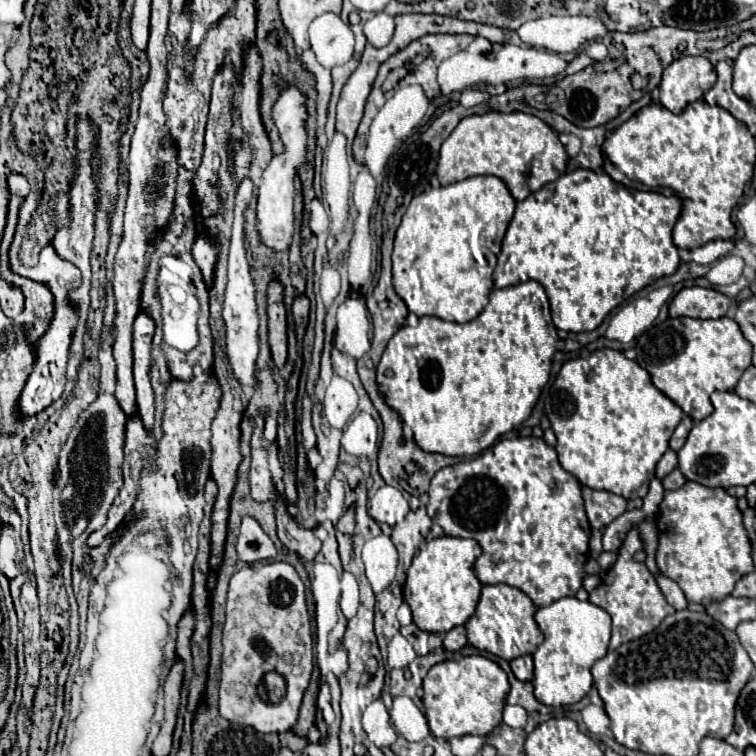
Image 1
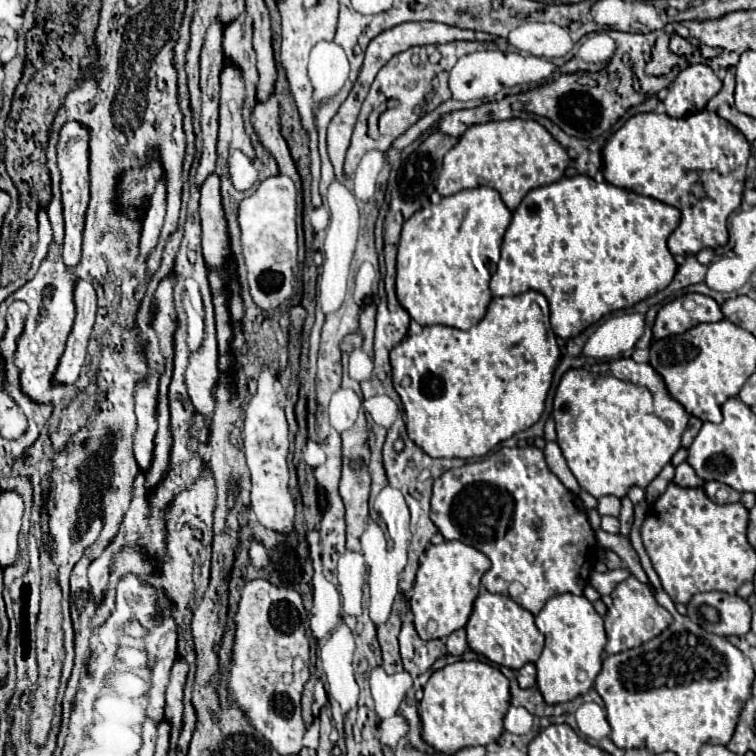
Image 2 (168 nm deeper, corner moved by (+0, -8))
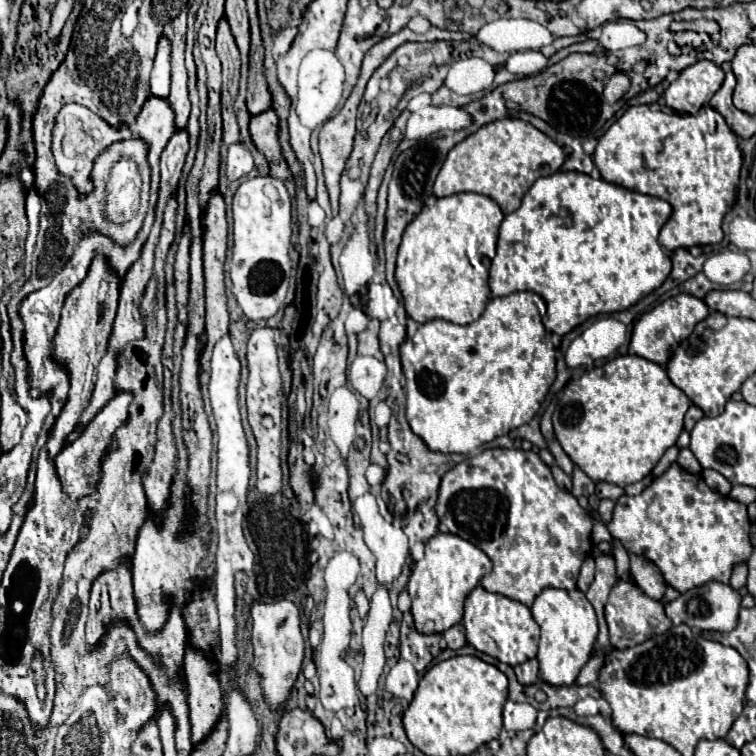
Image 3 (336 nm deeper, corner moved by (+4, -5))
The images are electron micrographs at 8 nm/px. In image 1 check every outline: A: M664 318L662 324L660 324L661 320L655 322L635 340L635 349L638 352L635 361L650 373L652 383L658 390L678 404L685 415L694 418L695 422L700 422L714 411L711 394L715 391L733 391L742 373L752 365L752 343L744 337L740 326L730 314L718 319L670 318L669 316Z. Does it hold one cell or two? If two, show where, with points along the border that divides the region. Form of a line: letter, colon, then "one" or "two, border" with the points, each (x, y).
A: one

